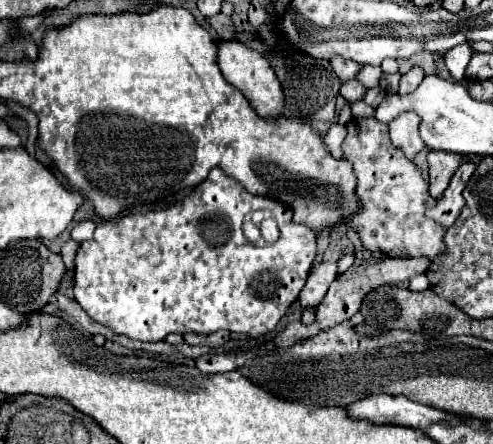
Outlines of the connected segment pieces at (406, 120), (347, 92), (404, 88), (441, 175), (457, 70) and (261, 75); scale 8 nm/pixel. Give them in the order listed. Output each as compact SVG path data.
M414 111L400 113L388 127L392 143L402 149L410 161L414 161L414 157L424 149L424 141L418 133L418 115Z
M352 79L352 81L348 81L348 83L344 83L344 85L340 87L340 95L342 95L346 101L350 101L350 103L362 101L364 95L366 95L366 87L364 87L358 79Z
M414 67L410 73L402 75L402 79L400 79L400 87L398 87L398 95L412 93L412 91L420 85L422 77L424 77L424 73L422 73L422 69L420 69L420 67Z
M436 149L430 151L430 155L428 155L430 195L434 195L434 199L442 197L452 175L460 167L460 163L462 163L462 155L458 155L458 153L444 153L444 151L436 151Z
M466 41L466 43L453 47L446 52L444 57L445 65L456 81L465 77L465 69L475 53L470 43L470 41Z
M226 41L226 43L218 43L218 65L222 69L224 79L234 85L238 91L242 91L246 95L246 99L252 101L254 111L260 117L266 119L274 119L274 117L282 117L284 115L284 97L282 97L282 87L280 81L268 61L268 57L260 51L254 51L252 47L238 43L238 41Z

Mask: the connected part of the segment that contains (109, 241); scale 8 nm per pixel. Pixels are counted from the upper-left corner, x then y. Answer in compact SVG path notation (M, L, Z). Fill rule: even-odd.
M212 169L212 171L210 171L210 173L208 173L208 177L206 177L206 181L202 181L202 185L198 185L198 189L194 189L194 191L192 191L192 193L190 193L190 195L186 195L186 197L184 197L184 199L182 199L182 201L176 201L176 203L170 203L170 205L166 205L166 207L162 207L162 208L159 208L159 207L158 207L158 208L156 208L156 207L154 207L154 206L152 206L152 205L151 205L151 206L148 206L148 207L142 207L142 209L141 209L141 210L142 210L142 211L141 211L141 212L137 212L137 213L134 213L134 212L133 212L133 210L134 210L134 209L135 209L135 208L136 208L136 207L134 207L134 208L131 208L131 209L129 209L129 210L127 210L127 211L125 211L125 213L124 213L124 212L123 212L123 213L122 213L122 218L121 218L121 213L120 213L120 215L119 215L119 216L118 216L118 218L116 218L116 219L112 219L112 221L102 221L102 219L100 219L100 221L98 221L98 225L96 225L96 231L94 231L94 237L92 237L92 239L90 239L90 241L82 241L82 243L80 243L80 247L78 247L78 253L76 253L76 269L74 269L74 281L76 281L76 283L74 283L74 299L76 299L76 301L78 301L78 303L80 303L80 305L82 305L82 309L84 309L84 311L86 311L86 313L88 313L88 315L90 315L90 317L92 317L92 319L94 319L94 321L98 321L98 323L102 323L102 325L104 325L104 327L110 327L110 329L112 329L112 331L116 331L116 333L122 333L122 335L128 335L128 337L132 337L132 339L138 339L138 341L162 341L162 339L164 339L164 337L166 337L166 335L168 335L168 333L182 333L182 335L186 335L186 333L216 333L216 331L220 331L220 329L226 329L226 331L236 331L236 333L246 333L246 335L250 335L250 337L262 337L262 335L266 335L266 333L270 333L270 331L272 331L272 329L274 329L274 327L276 327L276 323L278 323L278 321L280 321L280 319L282 319L282 315L284 315L284 313L286 313L286 309L288 309L288 307L290 307L290 305L292 305L292 303L294 303L294 301L296 301L296 299L298 299L298 293L300 293L300 291L302 291L302 287L304 287L304 285L306 285L306 277L308 277L308 273L310 273L310 267L312 267L312 263L314 263L314 259L316 259L316 251L318 251L318 247L316 247L316 235L314 235L314 231L312 231L312 229L310 229L310 227L306 227L306 225L302 225L302 223L294 223L294 221L292 221L292 207L290 207L290 205L286 205L286 203L282 203L282 201L278 201L278 199L272 199L272 197L266 197L266 195L252 195L252 193L248 193L248 191L246 191L246 189L242 189L242 185L238 185L238 181L234 181L234 179L232 179L232 177L226 177L226 173L222 173L222 169ZM258 203L260 203L260 209L266 209L266 211L270 211L270 213L272 213L272 217L274 217L274 219L276 219L276 223L278 223L278 229L280 229L280 237L278 237L278 241L276 241L276 243L272 243L272 245L266 245L266 247L256 247L256 245L254 245L254 243L250 243L250 241L248 241L248 239L246 239L246 237L244 237L244 233L242 233L242 223L244 223L244 217L246 217L246 215L248 215L248 213L252 213L252 211L256 211L256 209L258 209Z

